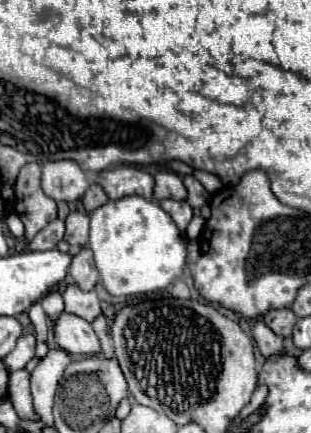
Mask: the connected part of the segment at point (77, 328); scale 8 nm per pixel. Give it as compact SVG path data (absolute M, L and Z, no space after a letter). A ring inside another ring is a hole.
M63 313L53 325L55 341L61 349L71 355L97 355L101 353L99 337L95 335L91 323L77 315Z

